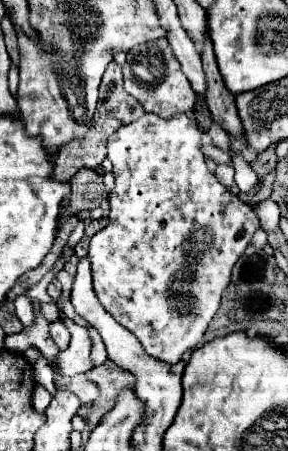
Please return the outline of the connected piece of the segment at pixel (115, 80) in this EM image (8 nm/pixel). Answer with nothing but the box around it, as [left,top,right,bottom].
[53,61,143,183]

